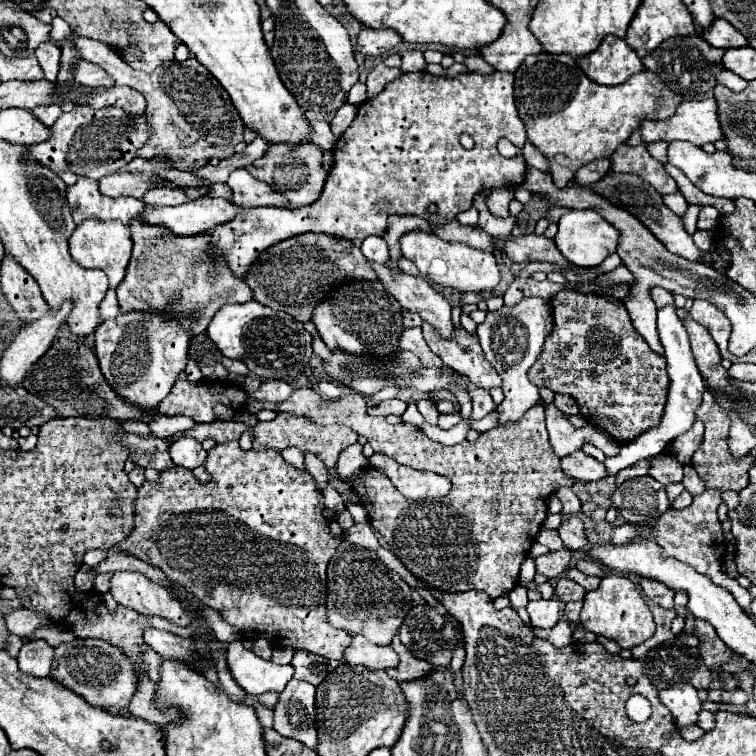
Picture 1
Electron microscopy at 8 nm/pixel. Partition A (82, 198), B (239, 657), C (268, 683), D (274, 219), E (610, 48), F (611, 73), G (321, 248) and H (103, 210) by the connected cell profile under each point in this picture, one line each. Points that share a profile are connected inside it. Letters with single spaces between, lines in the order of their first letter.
A H
B C
D
E F
G

